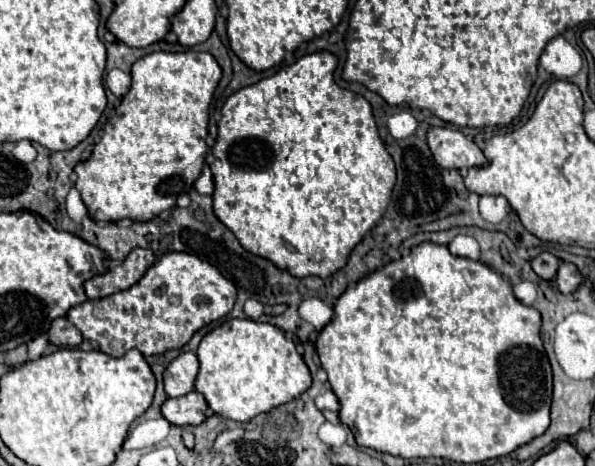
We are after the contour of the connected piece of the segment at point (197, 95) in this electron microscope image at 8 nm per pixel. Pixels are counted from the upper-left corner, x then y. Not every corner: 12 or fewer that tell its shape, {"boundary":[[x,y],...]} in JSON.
{"boundary":[[158,51],[76,189],[96,221],[150,221],[190,193],[222,69]]}

